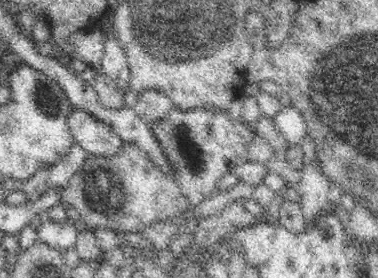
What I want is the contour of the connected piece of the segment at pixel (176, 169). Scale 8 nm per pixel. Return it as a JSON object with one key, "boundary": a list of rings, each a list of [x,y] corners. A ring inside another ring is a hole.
{"boundary":[[[174,106],[163,118],[147,122],[154,142],[162,148],[169,177],[192,210],[201,207],[211,197],[222,194],[222,179],[239,166],[251,163],[250,145],[258,136],[253,122],[246,114],[233,119],[228,110],[210,106],[186,111]]]}

